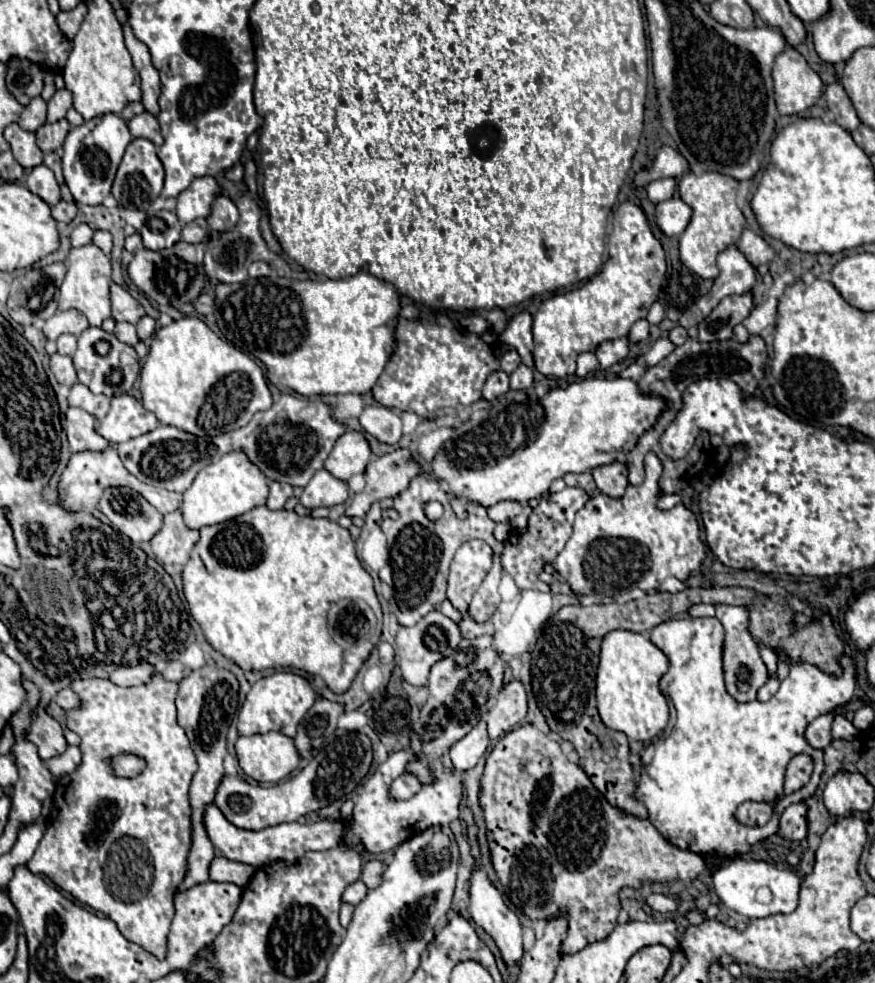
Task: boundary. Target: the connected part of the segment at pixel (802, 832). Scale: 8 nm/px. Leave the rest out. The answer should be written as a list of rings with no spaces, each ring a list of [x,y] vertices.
[[[802,802],[792,804],[784,810],[778,824],[778,836],[784,840],[804,840],[808,832],[806,826],[806,806]]]

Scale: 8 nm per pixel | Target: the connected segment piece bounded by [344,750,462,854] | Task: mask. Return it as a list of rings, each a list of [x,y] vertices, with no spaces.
[[[408,750],[390,754],[388,760],[380,764],[376,772],[366,778],[366,782],[358,790],[358,796],[356,796],[358,800],[354,804],[354,814],[352,814],[354,822],[350,822],[350,828],[346,830],[344,844],[362,842],[368,852],[378,854],[378,852],[396,848],[404,840],[416,836],[418,832],[430,826],[446,826],[454,818],[458,818],[458,806],[462,800],[462,772],[448,774],[448,772],[436,770],[436,782],[422,786],[422,790],[410,800],[396,802],[388,796],[388,786],[392,784],[392,780],[396,780],[396,776],[404,772],[406,762],[412,758],[414,756]]]

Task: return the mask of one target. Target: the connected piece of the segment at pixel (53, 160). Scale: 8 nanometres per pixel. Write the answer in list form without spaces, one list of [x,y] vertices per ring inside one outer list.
[[[52,152],[52,154],[46,154],[44,156],[44,164],[54,172],[58,184],[64,184],[64,176],[62,176],[62,166],[60,166],[60,154]]]

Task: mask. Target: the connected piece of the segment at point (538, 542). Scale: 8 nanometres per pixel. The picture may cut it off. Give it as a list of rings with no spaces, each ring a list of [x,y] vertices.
[[[564,488],[562,492],[546,494],[540,498],[540,504],[532,510],[528,526],[520,530],[518,538],[508,538],[504,542],[502,550],[502,568],[506,574],[510,574],[520,590],[540,590],[550,592],[548,584],[540,582],[538,574],[544,570],[546,564],[552,564],[552,560],[558,556],[558,552],[564,548],[564,544],[570,538],[574,514],[578,508],[582,508],[588,502],[588,492],[582,488]]]

